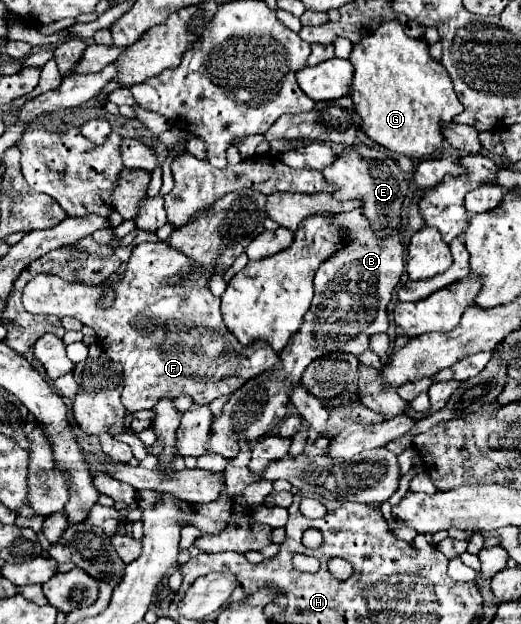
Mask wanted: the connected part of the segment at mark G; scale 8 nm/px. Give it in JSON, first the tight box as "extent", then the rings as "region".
{"extent":[349,21,463,159],"region":[[[383,21],[373,35],[353,45],[349,61],[355,67],[351,99],[353,105],[357,107],[357,113],[361,115],[361,131],[371,141],[375,141],[377,145],[381,145],[391,153],[407,155],[413,159],[423,159],[433,155],[443,145],[445,139],[441,125],[451,123],[453,117],[463,111],[463,107],[457,95],[453,93],[453,83],[445,67],[429,57],[427,43],[423,39],[413,39],[405,35],[403,27],[397,21]]]}

